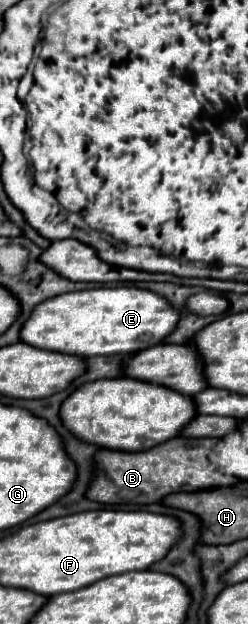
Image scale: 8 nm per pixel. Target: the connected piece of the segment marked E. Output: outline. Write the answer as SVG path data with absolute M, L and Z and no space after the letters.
M93 288L81 292L67 292L37 304L25 320L19 340L23 344L75 354L81 358L133 354L159 344L177 326L179 312L165 302L165 298L139 288Z

